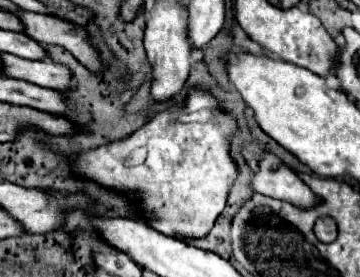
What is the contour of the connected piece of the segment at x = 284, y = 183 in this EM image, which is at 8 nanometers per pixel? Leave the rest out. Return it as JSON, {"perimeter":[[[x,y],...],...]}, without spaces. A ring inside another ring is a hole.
{"perimeter":[[[263,150],[259,158],[259,170],[253,174],[249,188],[253,192],[297,204],[299,208],[309,208],[309,204],[313,204],[313,192],[309,192],[309,188],[301,184],[301,178],[297,178],[297,174],[285,168],[279,158],[267,150]],[[273,166],[279,168],[273,170]]]}

